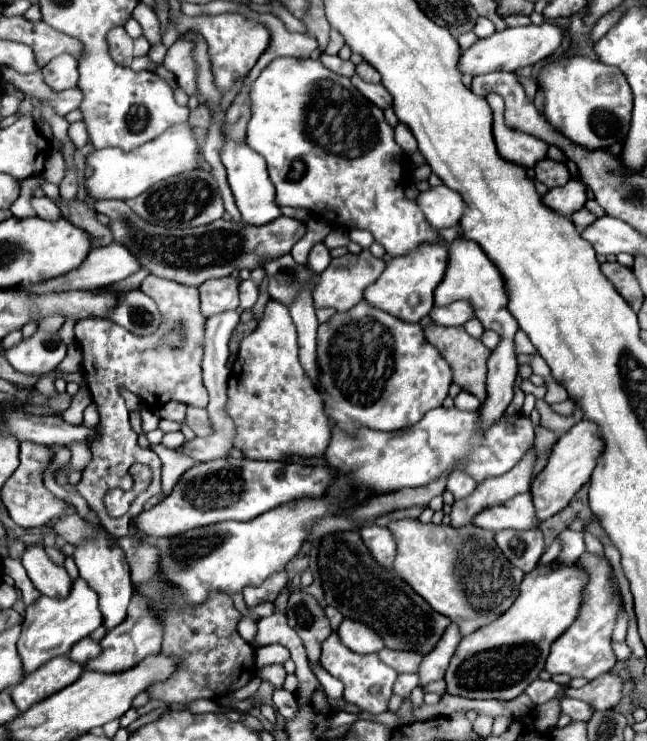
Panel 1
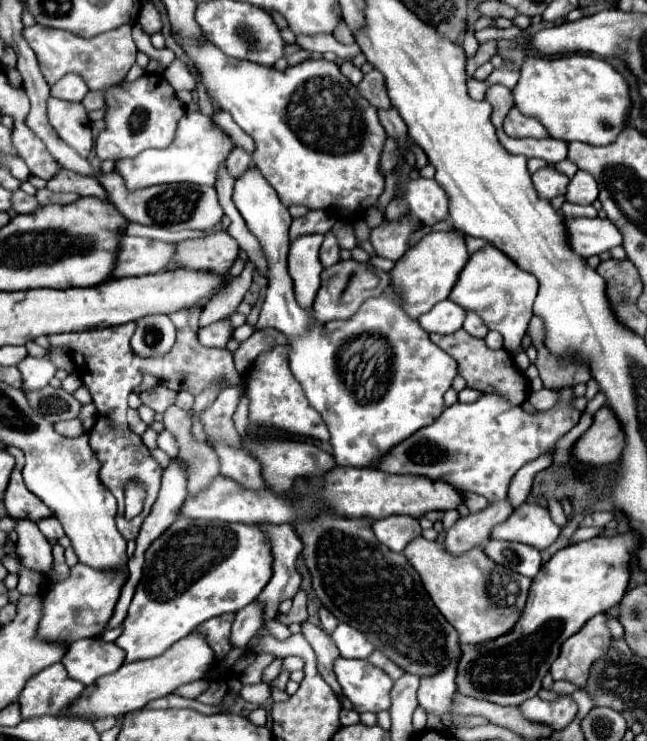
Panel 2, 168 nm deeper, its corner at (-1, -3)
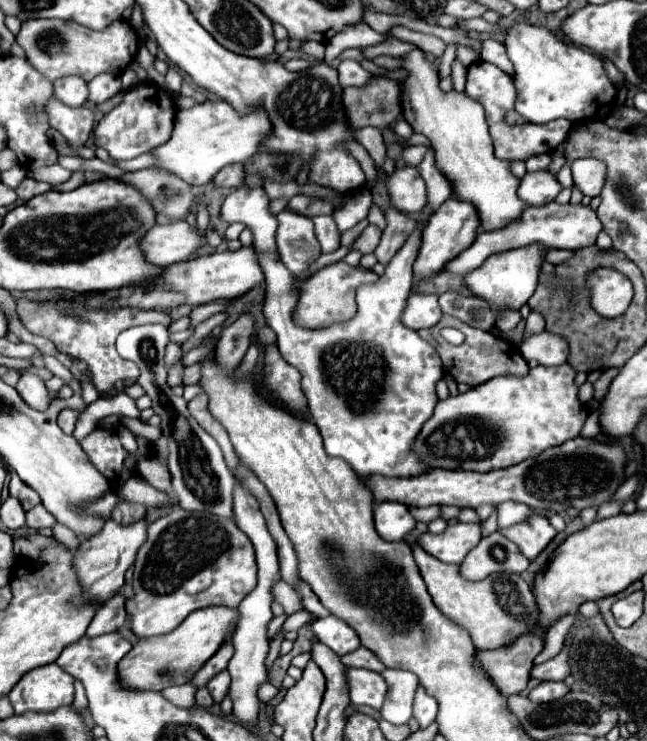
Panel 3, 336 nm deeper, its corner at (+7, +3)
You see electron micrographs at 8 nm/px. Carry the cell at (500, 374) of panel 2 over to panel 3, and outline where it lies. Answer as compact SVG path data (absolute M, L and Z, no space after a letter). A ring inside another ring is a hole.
M444 315L436 327L428 327L428 329L422 329L418 331L420 337L424 341L428 341L440 355L442 359L442 365L444 365L444 373L450 375L456 383L466 383L470 387L474 385L482 385L486 383L488 379L492 377L498 377L498 375L526 375L528 373L528 363L522 359L522 353L518 351L518 347L502 337L496 337L488 331L482 331L482 329L474 329L466 323L462 323L460 319L452 317L452 315ZM442 327L454 327L454 329L460 329L464 335L466 335L466 341L462 345L450 345L448 341L444 341L444 337L440 335L440 329Z

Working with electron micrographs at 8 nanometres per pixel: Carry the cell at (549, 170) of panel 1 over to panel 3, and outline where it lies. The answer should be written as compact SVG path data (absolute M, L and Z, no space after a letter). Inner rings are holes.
M534 171L526 173L518 187L518 197L526 205L544 205L556 199L556 195L562 191L562 185L558 179L548 171Z

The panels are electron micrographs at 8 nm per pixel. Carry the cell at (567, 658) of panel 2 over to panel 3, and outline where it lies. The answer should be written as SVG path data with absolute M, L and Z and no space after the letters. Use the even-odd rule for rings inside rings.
M564 645L564 649L550 661L542 663L542 665L534 665L532 669L532 677L538 681L562 681L566 675L570 675L570 665L568 665L568 647Z

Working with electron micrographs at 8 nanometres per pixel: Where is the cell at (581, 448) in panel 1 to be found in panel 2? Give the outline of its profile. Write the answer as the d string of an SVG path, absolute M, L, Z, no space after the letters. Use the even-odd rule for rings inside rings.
M602 407L590 429L572 445L572 459L584 467L604 467L620 457L624 435L618 419L610 409Z

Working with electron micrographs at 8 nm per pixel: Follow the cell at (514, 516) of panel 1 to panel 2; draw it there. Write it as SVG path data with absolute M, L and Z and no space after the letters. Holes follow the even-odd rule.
M524 501L502 525L496 525L490 533L494 539L526 543L540 551L552 545L558 535L560 527L550 519L548 509L534 501Z

